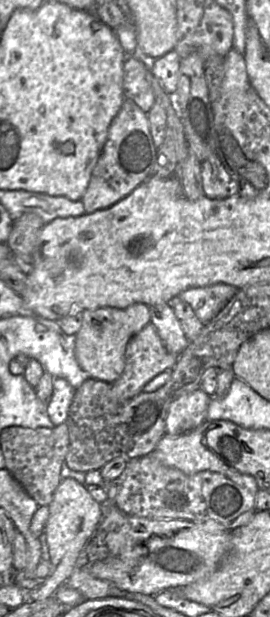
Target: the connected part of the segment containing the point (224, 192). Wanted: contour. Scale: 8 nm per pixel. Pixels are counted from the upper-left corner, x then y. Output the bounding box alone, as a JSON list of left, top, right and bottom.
[201,153,238,199]

